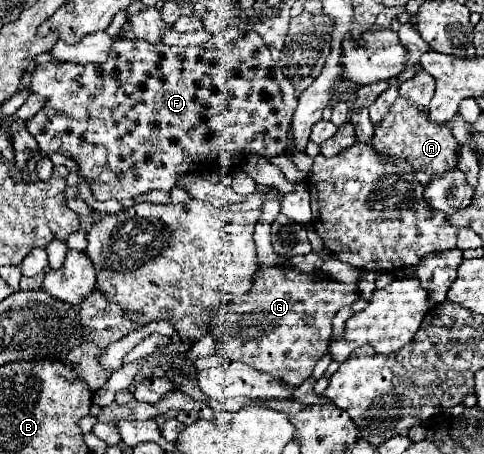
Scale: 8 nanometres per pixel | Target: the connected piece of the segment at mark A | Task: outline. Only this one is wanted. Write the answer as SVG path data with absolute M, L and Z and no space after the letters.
M419 71L413 79L401 83L399 97L381 121L375 127L373 147L383 157L399 157L413 165L417 179L425 185L431 181L433 175L445 173L457 167L457 153L455 141L451 131L445 125L433 125L429 121L429 101L435 91L435 79L429 73Z

